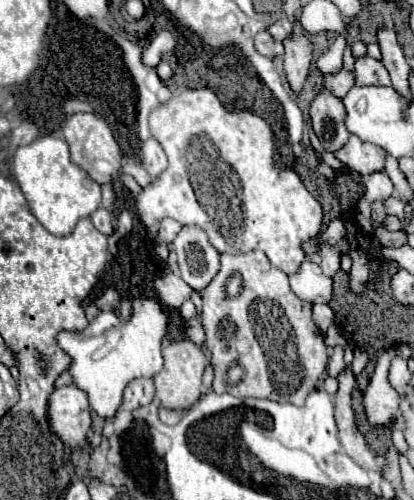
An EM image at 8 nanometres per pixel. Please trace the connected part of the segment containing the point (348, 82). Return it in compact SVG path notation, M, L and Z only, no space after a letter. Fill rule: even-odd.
M341 67L339 73L325 75L323 77L323 85L329 87L337 97L345 97L347 91L355 85L355 71L349 71L349 69Z

